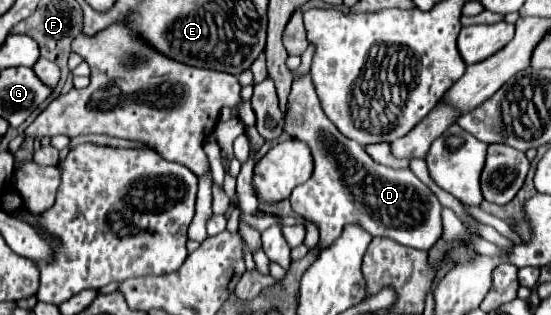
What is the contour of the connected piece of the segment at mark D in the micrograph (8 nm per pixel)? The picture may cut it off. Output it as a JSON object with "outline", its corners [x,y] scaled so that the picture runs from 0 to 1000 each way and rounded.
{"outline":[[[564,241],[532,260],[517,356],[517,419],[554,451],[568,495],[564,565],[532,603],[525,635],[546,692],[579,724],[583,794],[597,787],[630,711],[652,711],[673,749],[699,749],[753,794],[779,794],[800,756],[804,654],[782,597],[742,533],[717,540],[677,514],[655,457],[626,438],[583,356]]]}

